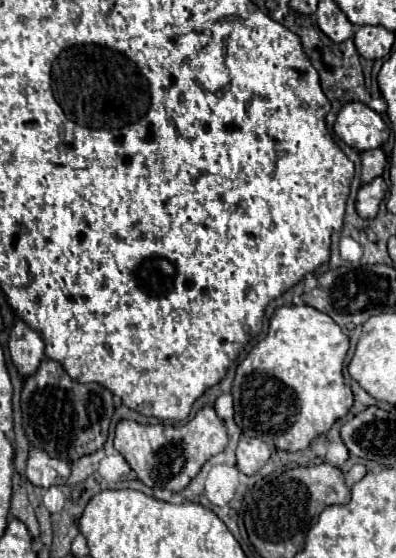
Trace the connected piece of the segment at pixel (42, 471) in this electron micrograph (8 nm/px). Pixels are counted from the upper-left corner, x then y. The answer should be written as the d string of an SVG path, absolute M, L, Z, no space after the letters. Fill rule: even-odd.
M33 447L27 461L27 479L33 485L39 487L51 487L51 485L65 485L67 477L71 473L71 467L63 459L55 459L47 455L47 451Z

